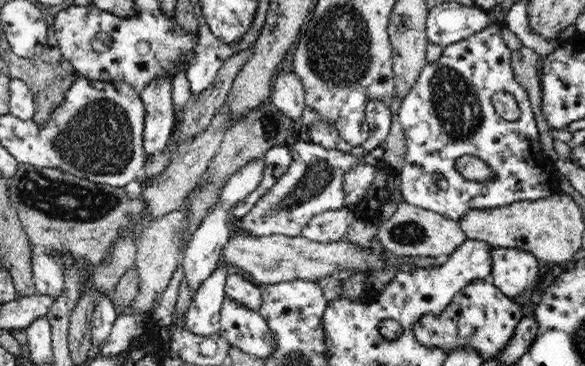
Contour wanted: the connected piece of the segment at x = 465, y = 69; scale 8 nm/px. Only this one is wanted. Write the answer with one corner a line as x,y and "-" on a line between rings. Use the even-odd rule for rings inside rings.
495,18
485,30
443,47
439,59
423,66
411,92
402,98
398,116
406,140
406,157
399,174
401,196
405,203
459,222
470,213
505,207
521,200
541,199
559,192
557,170
554,163
543,155
528,91
512,71
512,52
501,38
501,27
503,20
-
500,90
510,92
516,98
521,110
518,120
507,121
493,108
491,96
-
464,154
473,154
485,161
491,167
495,179
479,183
462,177
455,169
455,160

